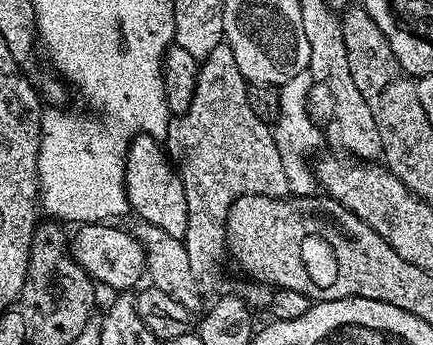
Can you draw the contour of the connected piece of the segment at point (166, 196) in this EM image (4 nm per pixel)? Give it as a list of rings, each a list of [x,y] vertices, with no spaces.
[[[137,134],[132,139],[125,155],[124,182],[128,207],[137,212],[136,217],[140,221],[151,223],[171,236],[184,239],[187,228],[186,192],[181,178],[158,139],[150,134]]]

